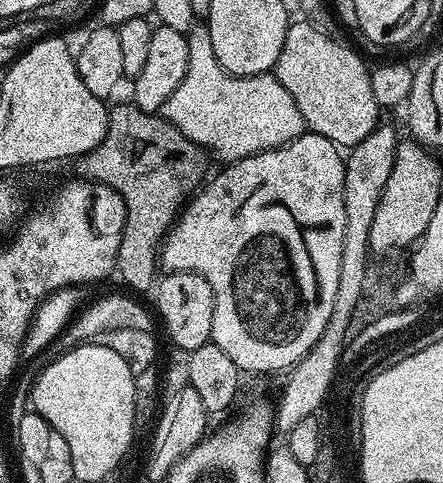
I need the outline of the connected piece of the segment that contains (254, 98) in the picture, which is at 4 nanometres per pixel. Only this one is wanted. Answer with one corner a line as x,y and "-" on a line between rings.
207,25
193,26
187,36
190,60
186,76
182,76
182,84
174,88
162,111
162,117
176,126
182,136
203,147
220,164
227,164
285,146
305,133
302,112
298,112
294,96
282,88
275,73
232,75
218,62

